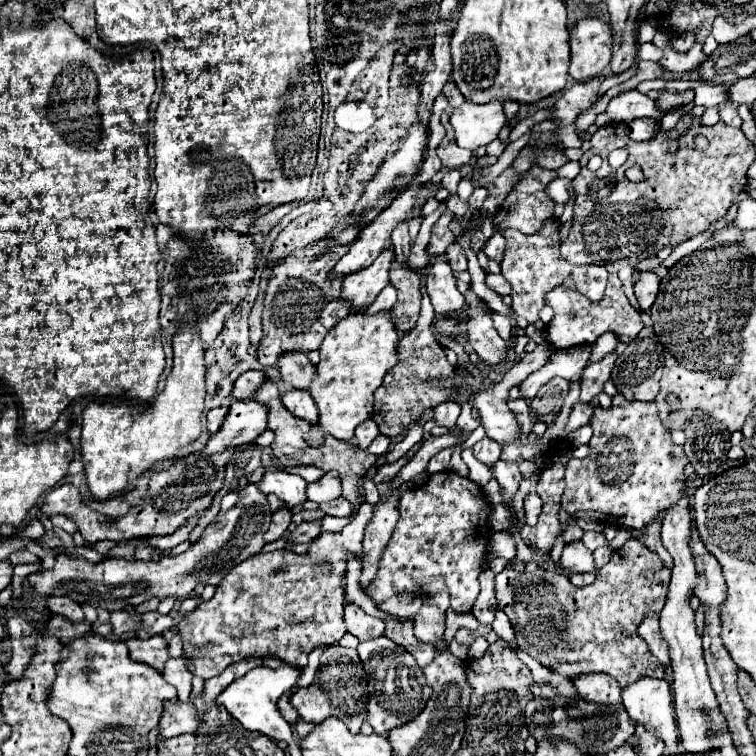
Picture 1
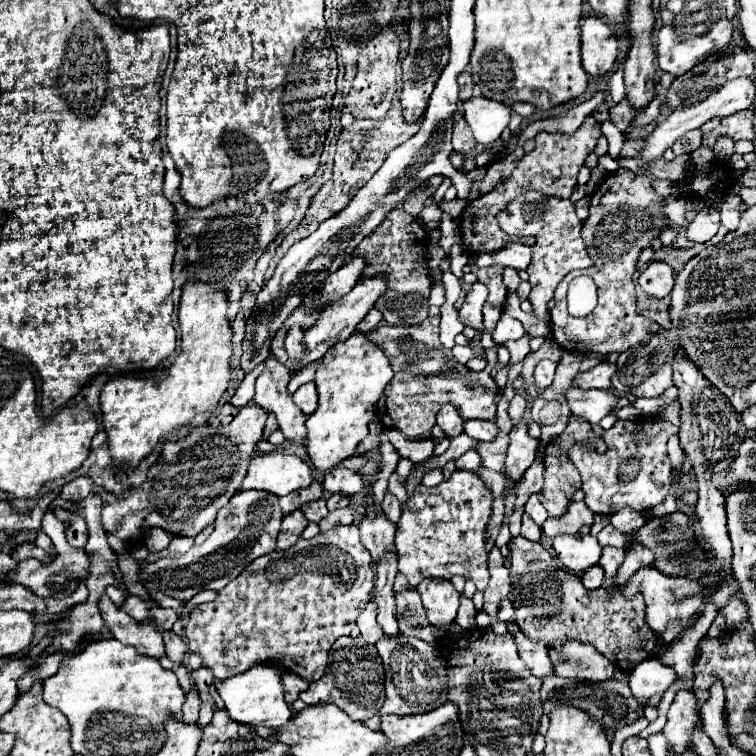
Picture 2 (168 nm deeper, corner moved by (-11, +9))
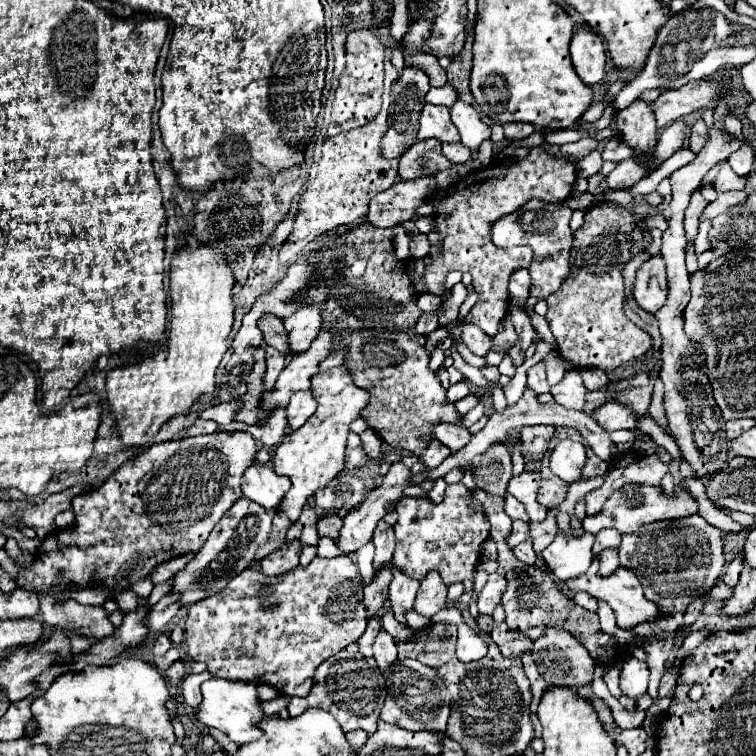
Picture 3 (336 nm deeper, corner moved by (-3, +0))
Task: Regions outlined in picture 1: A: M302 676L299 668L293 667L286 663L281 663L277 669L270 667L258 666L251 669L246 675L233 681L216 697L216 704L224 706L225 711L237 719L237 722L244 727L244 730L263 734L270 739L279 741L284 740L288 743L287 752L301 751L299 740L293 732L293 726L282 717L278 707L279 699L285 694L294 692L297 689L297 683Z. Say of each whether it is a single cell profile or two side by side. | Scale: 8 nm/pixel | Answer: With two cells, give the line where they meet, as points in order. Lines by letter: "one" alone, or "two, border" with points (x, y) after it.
A: one

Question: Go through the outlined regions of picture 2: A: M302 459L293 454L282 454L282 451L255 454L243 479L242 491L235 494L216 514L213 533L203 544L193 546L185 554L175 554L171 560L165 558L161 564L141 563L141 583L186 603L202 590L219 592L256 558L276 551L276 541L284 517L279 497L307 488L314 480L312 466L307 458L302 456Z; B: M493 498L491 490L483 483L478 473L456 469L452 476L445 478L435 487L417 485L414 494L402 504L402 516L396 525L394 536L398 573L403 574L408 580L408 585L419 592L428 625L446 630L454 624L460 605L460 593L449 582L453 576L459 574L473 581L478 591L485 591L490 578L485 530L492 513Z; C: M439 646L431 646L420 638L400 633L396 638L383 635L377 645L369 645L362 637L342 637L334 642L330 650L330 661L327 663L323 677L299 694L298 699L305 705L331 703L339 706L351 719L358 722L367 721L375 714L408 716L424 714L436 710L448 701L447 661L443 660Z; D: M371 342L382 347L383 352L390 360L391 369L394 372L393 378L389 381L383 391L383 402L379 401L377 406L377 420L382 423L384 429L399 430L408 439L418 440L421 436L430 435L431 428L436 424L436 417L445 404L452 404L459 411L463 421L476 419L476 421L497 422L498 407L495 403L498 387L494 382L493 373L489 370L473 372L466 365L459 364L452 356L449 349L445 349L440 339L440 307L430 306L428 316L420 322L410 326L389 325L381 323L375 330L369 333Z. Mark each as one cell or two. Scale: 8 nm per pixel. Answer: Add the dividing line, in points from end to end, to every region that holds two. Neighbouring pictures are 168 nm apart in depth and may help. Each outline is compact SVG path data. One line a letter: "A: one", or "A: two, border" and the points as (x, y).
A: two, border (242, 489), (263, 490), (274, 493), (278, 497)
B: two, border (448, 579), (445, 577), (425, 577), (416, 587)
C: two, border (376, 645), (375, 647), (383, 667), (384, 698), (379, 713)
D: one

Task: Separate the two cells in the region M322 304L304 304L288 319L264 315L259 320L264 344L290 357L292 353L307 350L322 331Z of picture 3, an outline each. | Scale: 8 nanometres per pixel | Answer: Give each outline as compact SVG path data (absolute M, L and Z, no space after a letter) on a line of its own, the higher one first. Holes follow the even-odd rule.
M304 304L295 314L284 319L284 328L292 353L307 350L322 331L322 304Z
M264 315L259 320L259 329L263 333L264 344L275 348L278 353L292 356L288 334L284 328L284 320L275 318L273 315Z

